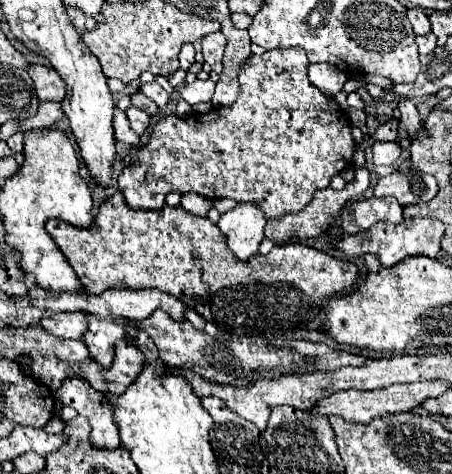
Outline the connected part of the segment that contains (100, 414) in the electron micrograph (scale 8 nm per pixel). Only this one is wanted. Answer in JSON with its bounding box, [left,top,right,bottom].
[54,377,120,449]

